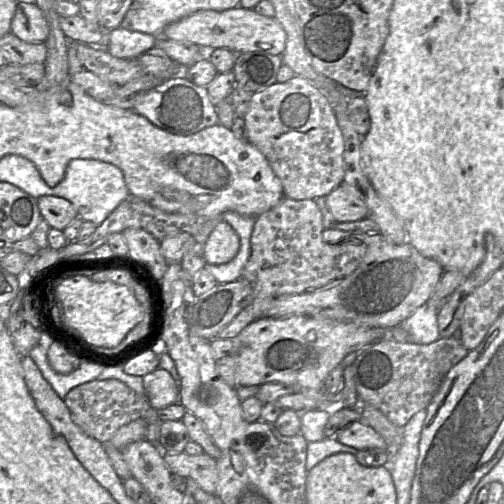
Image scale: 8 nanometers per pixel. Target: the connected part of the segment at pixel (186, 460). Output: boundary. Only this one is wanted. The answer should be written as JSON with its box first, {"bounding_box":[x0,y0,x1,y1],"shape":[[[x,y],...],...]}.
{"bounding_box":[164,453,218,493],"shape":[[[167,453],[164,462],[172,473],[183,477],[191,477],[207,493],[217,493],[218,468],[216,459],[202,453],[188,455],[186,453]]]}

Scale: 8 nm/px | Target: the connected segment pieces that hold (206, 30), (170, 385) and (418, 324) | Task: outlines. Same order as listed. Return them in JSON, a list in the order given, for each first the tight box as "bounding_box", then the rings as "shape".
[{"bounding_box":[162,6,287,56],"shape":[[[241,6],[222,11],[198,10],[193,14],[168,24],[162,31],[162,37],[176,41],[188,41],[199,45],[206,49],[206,56],[208,50],[214,50],[217,48],[227,48],[235,53],[263,50],[272,55],[282,56],[286,48],[287,41],[287,34],[275,17],[263,16],[257,13],[255,9],[246,9]]]},{"bounding_box":[143,368,180,410],"shape":[[[162,368],[143,377],[145,396],[152,408],[161,410],[180,403],[180,390],[173,376]]]},{"bounding_box":[401,304,441,344],"shape":[[[424,304],[401,324],[407,332],[410,342],[430,344],[441,337],[438,329],[437,312],[438,310]]]}]

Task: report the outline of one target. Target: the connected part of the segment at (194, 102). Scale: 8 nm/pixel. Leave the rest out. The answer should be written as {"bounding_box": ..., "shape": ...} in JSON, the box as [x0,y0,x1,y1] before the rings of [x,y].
{"bounding_box":[132,74,219,135],"shape":[[[182,74],[165,80],[143,94],[132,110],[155,126],[177,135],[194,134],[219,123],[217,109],[208,95],[207,87],[195,85]]]}

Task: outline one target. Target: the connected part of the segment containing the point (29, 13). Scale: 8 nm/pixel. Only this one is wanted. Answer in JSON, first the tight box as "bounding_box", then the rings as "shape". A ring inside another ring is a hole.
{"bounding_box":[10,2,49,43],"shape":[[[18,2],[10,32],[24,42],[45,43],[49,24],[35,2]]]}

